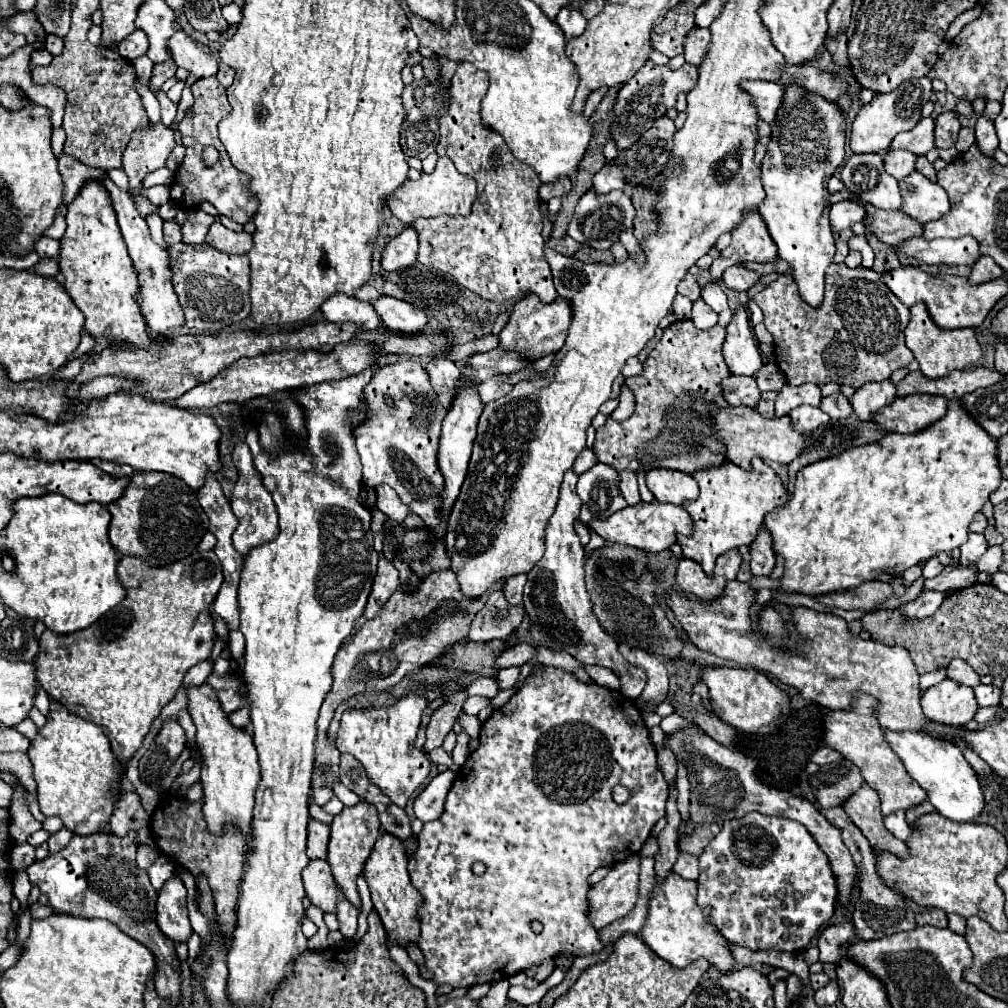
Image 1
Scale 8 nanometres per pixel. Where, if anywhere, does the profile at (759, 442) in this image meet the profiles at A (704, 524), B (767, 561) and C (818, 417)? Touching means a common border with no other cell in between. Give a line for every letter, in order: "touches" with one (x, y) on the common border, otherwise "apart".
A: touches (751, 463)
B: apart
C: touches (795, 428)

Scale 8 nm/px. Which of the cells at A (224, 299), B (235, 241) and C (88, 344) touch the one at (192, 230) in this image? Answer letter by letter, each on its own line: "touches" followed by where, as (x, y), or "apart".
A: touches (191, 244)
B: touches (207, 231)
C: apart

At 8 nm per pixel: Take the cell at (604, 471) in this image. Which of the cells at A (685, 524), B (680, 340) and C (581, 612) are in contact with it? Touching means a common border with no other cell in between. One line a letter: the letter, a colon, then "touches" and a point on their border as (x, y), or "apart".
A: touches (606, 517)
B: touches (609, 465)
C: touches (579, 497)

